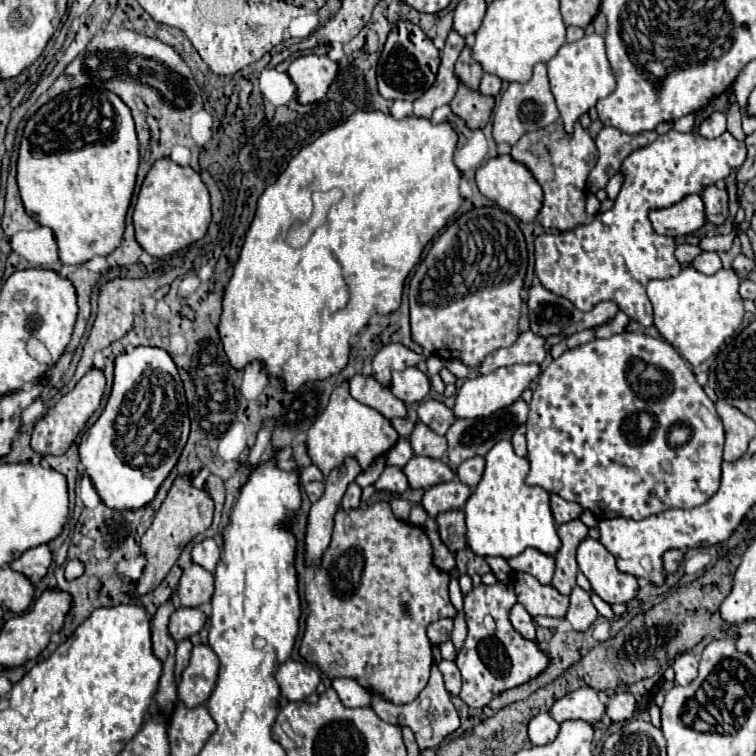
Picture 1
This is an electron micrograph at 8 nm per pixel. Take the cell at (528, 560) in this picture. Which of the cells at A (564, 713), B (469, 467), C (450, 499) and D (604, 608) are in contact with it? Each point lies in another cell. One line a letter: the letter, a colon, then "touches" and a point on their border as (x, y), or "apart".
A: apart
B: apart
C: apart
D: apart

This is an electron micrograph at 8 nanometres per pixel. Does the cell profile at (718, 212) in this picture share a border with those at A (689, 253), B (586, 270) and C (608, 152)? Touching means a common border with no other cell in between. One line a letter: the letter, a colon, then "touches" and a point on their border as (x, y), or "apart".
A: apart
B: touches (710, 185)
C: apart

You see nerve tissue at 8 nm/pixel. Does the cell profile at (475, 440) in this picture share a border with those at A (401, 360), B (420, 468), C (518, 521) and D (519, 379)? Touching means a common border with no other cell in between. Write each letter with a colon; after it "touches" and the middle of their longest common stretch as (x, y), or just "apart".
A: apart
B: touches (450, 465)
C: touches (497, 442)
D: touches (491, 414)

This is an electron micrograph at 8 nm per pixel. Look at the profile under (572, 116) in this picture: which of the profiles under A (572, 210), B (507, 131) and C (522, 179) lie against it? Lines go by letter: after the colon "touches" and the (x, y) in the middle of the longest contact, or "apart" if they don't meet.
A: touches (564, 127)
B: touches (551, 91)
C: apart

